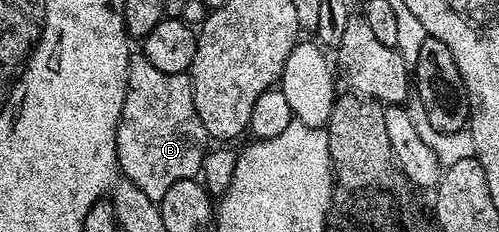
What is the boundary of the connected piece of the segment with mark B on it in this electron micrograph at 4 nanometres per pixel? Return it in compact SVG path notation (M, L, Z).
M143 54L133 55L128 62L128 89L116 131L116 161L120 163L122 175L134 182L146 198L159 202L174 182L201 175L209 151L210 137L194 110L191 75L188 72L162 74L162 70L150 66Z

